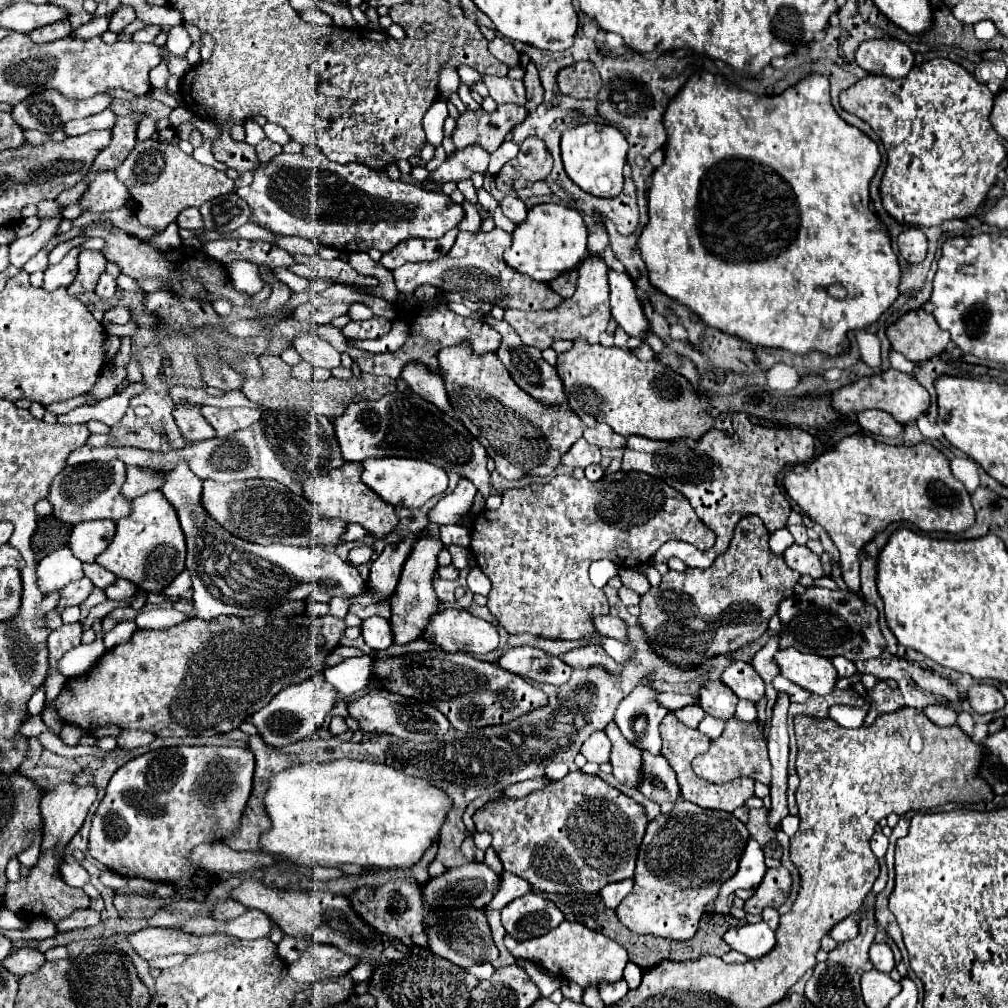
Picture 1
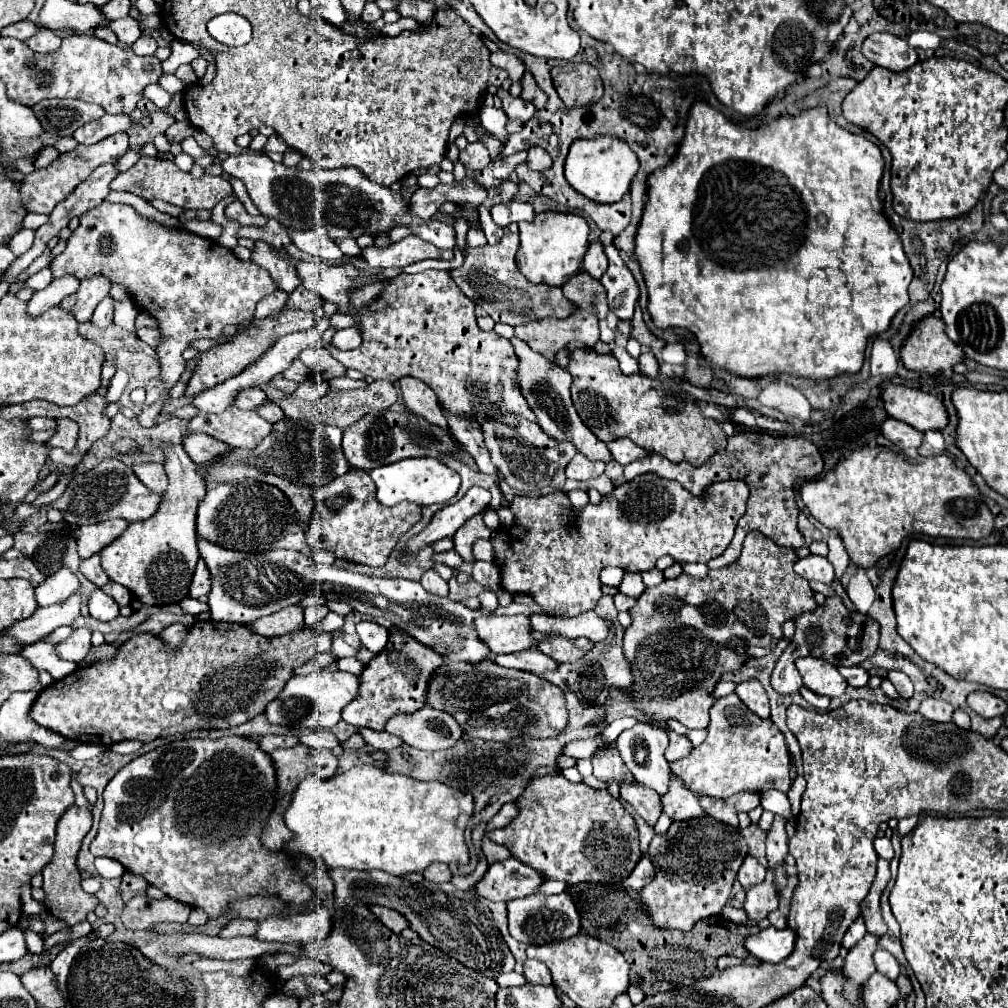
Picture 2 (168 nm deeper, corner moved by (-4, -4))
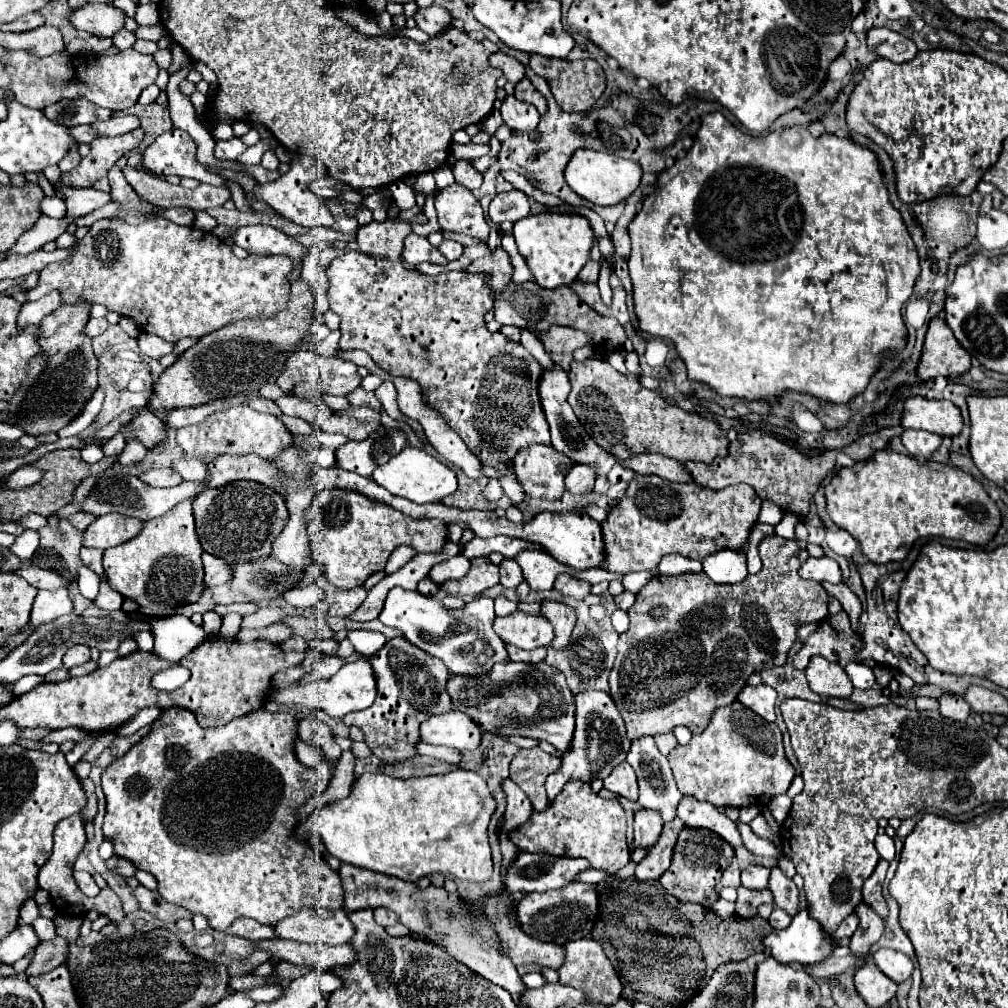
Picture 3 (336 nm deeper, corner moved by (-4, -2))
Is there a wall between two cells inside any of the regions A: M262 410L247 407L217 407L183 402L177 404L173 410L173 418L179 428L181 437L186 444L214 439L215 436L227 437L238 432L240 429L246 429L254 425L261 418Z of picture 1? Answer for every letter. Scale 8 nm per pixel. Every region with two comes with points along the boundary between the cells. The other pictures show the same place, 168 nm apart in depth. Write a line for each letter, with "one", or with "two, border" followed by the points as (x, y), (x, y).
A: two, border (200, 406), (200, 414), (212, 427), (216, 435)

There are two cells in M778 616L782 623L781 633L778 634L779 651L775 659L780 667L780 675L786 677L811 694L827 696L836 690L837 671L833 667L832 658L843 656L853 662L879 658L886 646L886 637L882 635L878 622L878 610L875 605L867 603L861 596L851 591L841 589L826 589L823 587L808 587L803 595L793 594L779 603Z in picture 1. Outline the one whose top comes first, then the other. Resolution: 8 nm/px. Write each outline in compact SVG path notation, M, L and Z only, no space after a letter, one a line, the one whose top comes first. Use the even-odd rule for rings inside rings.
M808 587L803 595L793 594L779 603L778 616L782 623L778 634L779 649L794 648L803 654L814 654L832 660L843 656L853 662L879 658L886 646L878 622L878 610L861 596L841 589Z
M794 648L777 651L776 664L780 675L811 694L827 696L836 690L837 671L830 659L814 654L803 654Z

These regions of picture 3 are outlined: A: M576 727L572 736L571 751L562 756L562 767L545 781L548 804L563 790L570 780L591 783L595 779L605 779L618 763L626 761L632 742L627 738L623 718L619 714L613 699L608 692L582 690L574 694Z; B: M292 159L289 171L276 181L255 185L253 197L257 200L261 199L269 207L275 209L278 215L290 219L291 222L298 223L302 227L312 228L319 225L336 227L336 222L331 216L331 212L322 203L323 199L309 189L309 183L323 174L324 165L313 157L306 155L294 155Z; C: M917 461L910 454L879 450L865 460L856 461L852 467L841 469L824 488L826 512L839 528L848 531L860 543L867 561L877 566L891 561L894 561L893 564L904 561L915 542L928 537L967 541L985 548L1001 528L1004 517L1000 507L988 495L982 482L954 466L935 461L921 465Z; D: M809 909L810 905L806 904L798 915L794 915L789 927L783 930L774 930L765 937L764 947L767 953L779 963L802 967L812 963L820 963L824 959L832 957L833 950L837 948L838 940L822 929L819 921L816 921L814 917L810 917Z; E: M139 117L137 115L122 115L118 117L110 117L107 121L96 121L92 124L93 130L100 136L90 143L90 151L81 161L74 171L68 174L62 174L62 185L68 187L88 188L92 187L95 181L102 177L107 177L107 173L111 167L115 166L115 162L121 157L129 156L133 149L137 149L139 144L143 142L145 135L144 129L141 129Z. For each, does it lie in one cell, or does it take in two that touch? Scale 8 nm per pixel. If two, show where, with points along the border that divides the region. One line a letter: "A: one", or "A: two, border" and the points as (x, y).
A: one
B: one
C: one
D: one
E: two, border (139, 127), (122, 134), (100, 136)

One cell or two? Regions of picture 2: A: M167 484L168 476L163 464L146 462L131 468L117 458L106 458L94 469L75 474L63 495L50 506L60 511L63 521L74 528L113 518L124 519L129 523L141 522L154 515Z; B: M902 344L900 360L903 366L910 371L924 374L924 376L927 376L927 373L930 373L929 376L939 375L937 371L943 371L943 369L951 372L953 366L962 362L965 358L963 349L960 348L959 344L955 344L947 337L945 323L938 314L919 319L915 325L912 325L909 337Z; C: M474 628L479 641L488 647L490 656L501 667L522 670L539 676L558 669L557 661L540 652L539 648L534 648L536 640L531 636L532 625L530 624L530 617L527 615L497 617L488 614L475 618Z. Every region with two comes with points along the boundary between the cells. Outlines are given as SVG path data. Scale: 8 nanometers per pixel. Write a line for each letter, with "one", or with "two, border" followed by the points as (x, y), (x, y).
A: two, border (132, 468), (132, 472), (146, 488), (161, 494)
B: one
C: two, border (533, 648), (496, 654), (493, 657)

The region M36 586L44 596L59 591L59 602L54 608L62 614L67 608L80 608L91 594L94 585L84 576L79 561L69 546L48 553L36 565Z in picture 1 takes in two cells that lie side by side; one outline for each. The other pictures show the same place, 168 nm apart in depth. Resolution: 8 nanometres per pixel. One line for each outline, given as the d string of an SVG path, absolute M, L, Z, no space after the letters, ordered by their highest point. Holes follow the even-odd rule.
M69 546L48 553L36 565L36 586L44 596L63 590L67 584L82 577L82 561L75 557Z
M87 576L67 584L63 590L59 590L59 602L54 608L55 611L62 614L67 608L80 608L83 601L91 594L92 589L94 589L94 585Z

